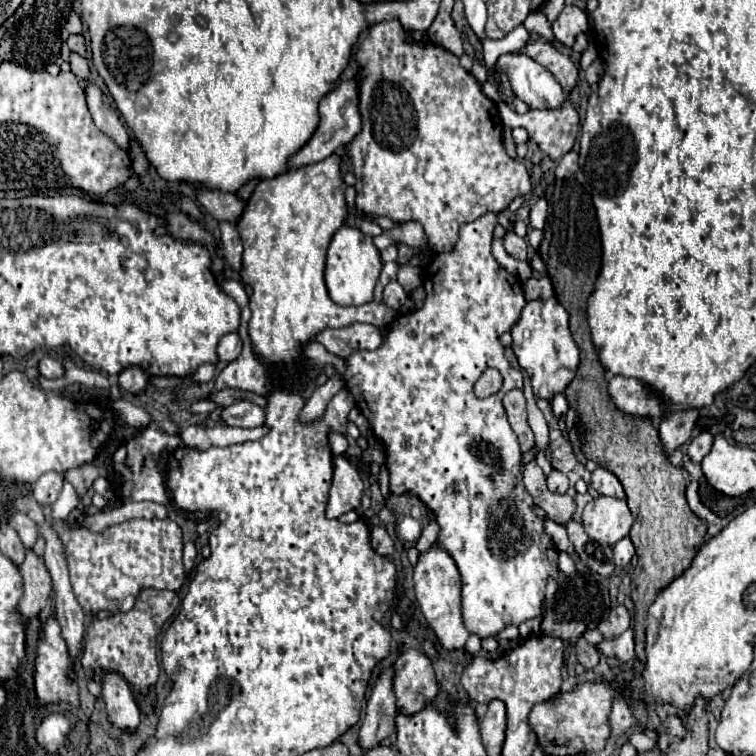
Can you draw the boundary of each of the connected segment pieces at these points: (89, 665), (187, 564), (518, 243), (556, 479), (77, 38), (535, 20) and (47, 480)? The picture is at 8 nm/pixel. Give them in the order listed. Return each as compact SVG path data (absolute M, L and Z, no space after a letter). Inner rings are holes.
M143 589L137 595L137 601L131 611L115 613L105 619L95 619L87 627L87 639L81 655L81 665L87 681L95 677L95 673L113 671L119 673L137 693L147 693L151 685L157 683L159 663L157 663L157 637L165 625L165 621L175 613L179 605L179 597L173 591L159 589Z
M189 541L184 544L183 548L183 565L185 567L185 574L190 575L192 570L196 565L196 557L197 557L197 548L194 542Z
M507 231L507 235L503 237L503 245L511 257L521 259L521 261L527 259L527 243L519 235L515 235L515 231Z
M553 471L547 477L547 487L553 493L567 493L567 489L569 489L569 477L565 473L561 473L561 471Z
M71 35L71 37L67 39L67 45L69 45L69 49L71 49L71 51L75 51L77 55L87 57L87 51L85 51L85 41L83 41L83 37L81 37L81 35Z
M529 13L523 27L527 31L535 31L539 35L545 35L545 39L549 39L549 41L555 41L553 31L551 31L551 23L547 21L547 17L543 13Z
M45 473L39 477L39 481L31 487L31 493L41 505L53 505L61 493L63 477L59 473Z

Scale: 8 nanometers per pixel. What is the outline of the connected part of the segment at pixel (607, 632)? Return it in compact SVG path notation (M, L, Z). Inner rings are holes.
M617 605L617 607L609 613L609 617L599 625L599 631L601 631L601 635L603 635L605 639L613 639L613 637L621 635L625 629L629 629L629 621L631 621L629 611L627 611L623 605Z

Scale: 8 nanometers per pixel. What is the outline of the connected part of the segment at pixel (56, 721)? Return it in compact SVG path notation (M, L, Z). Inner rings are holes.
M49 715L37 727L37 741L43 745L45 751L57 753L59 745L63 745L69 733L69 721L63 715Z

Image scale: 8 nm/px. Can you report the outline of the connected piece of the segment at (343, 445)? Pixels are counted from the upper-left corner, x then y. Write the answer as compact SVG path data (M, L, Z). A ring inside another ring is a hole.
M331 433L329 435L329 443L331 443L331 451L333 455L343 455L347 451L347 439L343 435L337 435L337 433Z

